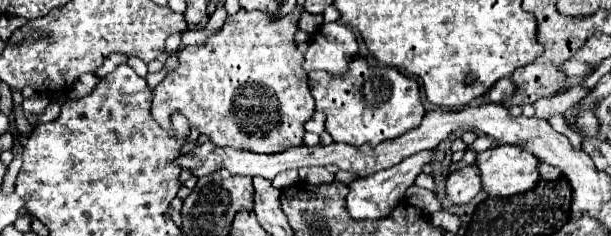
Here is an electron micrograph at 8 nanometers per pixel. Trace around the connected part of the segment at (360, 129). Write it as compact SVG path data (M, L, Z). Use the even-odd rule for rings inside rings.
M361 56L351 58L351 68L343 76L333 76L323 70L311 72L309 86L315 98L315 108L327 116L325 130L335 142L375 146L413 130L425 116L419 84L413 78L403 76L391 66L371 66Z

